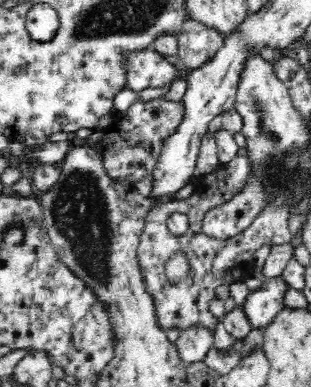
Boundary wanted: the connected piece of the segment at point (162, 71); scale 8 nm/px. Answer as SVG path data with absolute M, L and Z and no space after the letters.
M151 47L127 51L123 54L121 61L126 88L133 90L135 93L145 90L145 88L163 87L175 80L175 67L173 67L173 64L159 51L155 51Z

